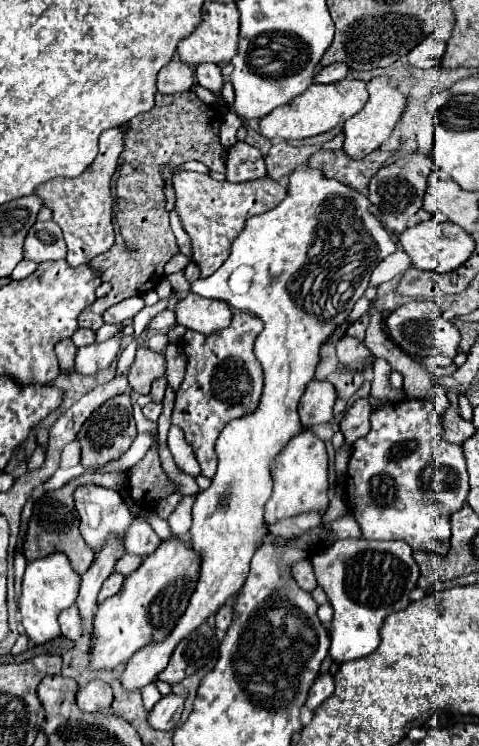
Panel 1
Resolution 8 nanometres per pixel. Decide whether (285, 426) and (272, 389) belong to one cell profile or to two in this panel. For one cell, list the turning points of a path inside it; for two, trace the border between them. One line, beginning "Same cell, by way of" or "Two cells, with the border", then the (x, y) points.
Same cell, by way of (275, 408)

